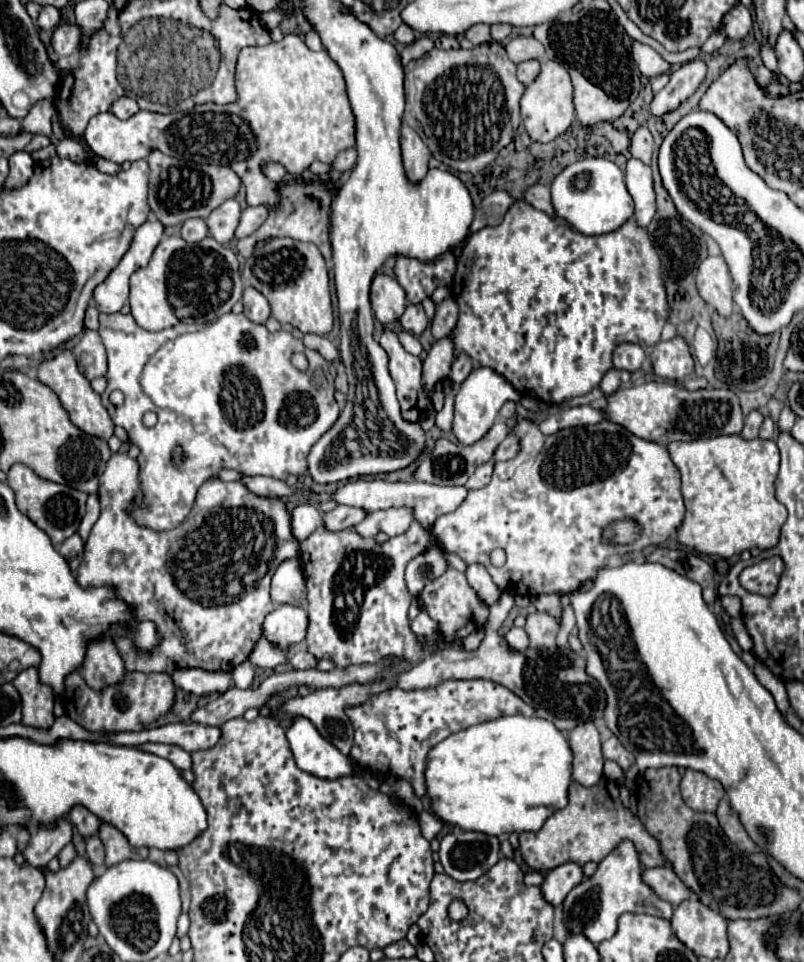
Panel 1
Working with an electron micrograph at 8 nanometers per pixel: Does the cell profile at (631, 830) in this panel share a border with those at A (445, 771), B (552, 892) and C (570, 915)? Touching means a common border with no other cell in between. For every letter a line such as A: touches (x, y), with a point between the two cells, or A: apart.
A: touches (551, 813)
B: touches (565, 862)
C: touches (617, 846)

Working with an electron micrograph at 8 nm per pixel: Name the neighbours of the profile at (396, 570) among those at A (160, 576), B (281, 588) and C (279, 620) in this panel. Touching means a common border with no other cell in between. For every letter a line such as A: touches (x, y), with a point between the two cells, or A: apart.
A: touches (298, 549)
B: touches (305, 580)
C: touches (307, 624)

